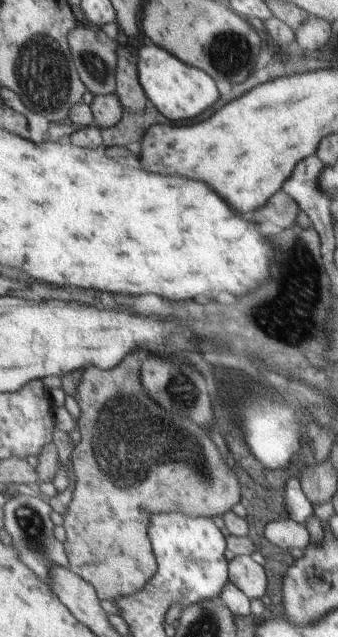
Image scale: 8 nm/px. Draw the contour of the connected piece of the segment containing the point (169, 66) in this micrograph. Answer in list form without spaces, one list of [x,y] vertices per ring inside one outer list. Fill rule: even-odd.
[[[150,44],[138,50],[137,80],[146,99],[150,100],[164,118],[172,122],[192,120],[204,110],[208,110],[218,100],[218,90],[202,69],[186,65],[166,49]]]

